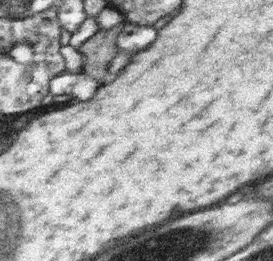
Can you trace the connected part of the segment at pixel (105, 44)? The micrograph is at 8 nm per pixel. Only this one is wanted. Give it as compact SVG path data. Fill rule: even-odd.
M126 19L115 30L98 32L88 42L84 43L82 48L79 48L80 52L84 54L84 58L86 58L84 72L82 73L102 82L102 78L108 74L110 62L116 58L116 54L120 50L116 37L122 33L127 24L130 24L130 22Z

